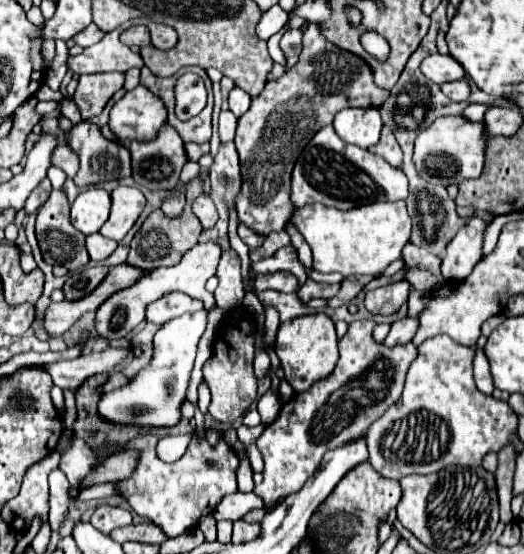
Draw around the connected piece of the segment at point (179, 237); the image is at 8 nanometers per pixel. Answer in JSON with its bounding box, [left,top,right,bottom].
[126,167,210,271]

